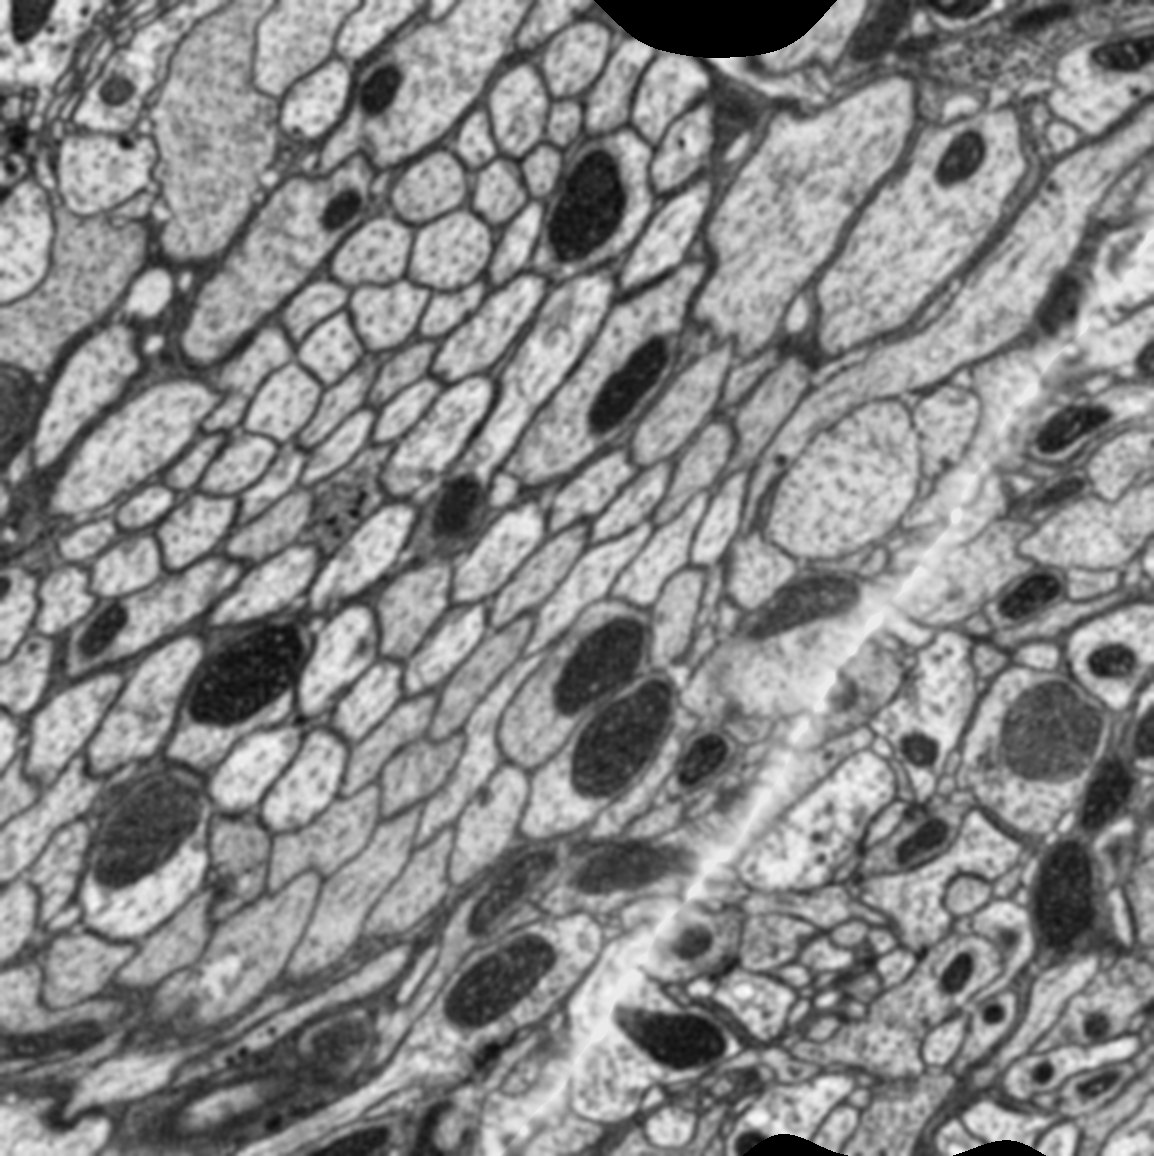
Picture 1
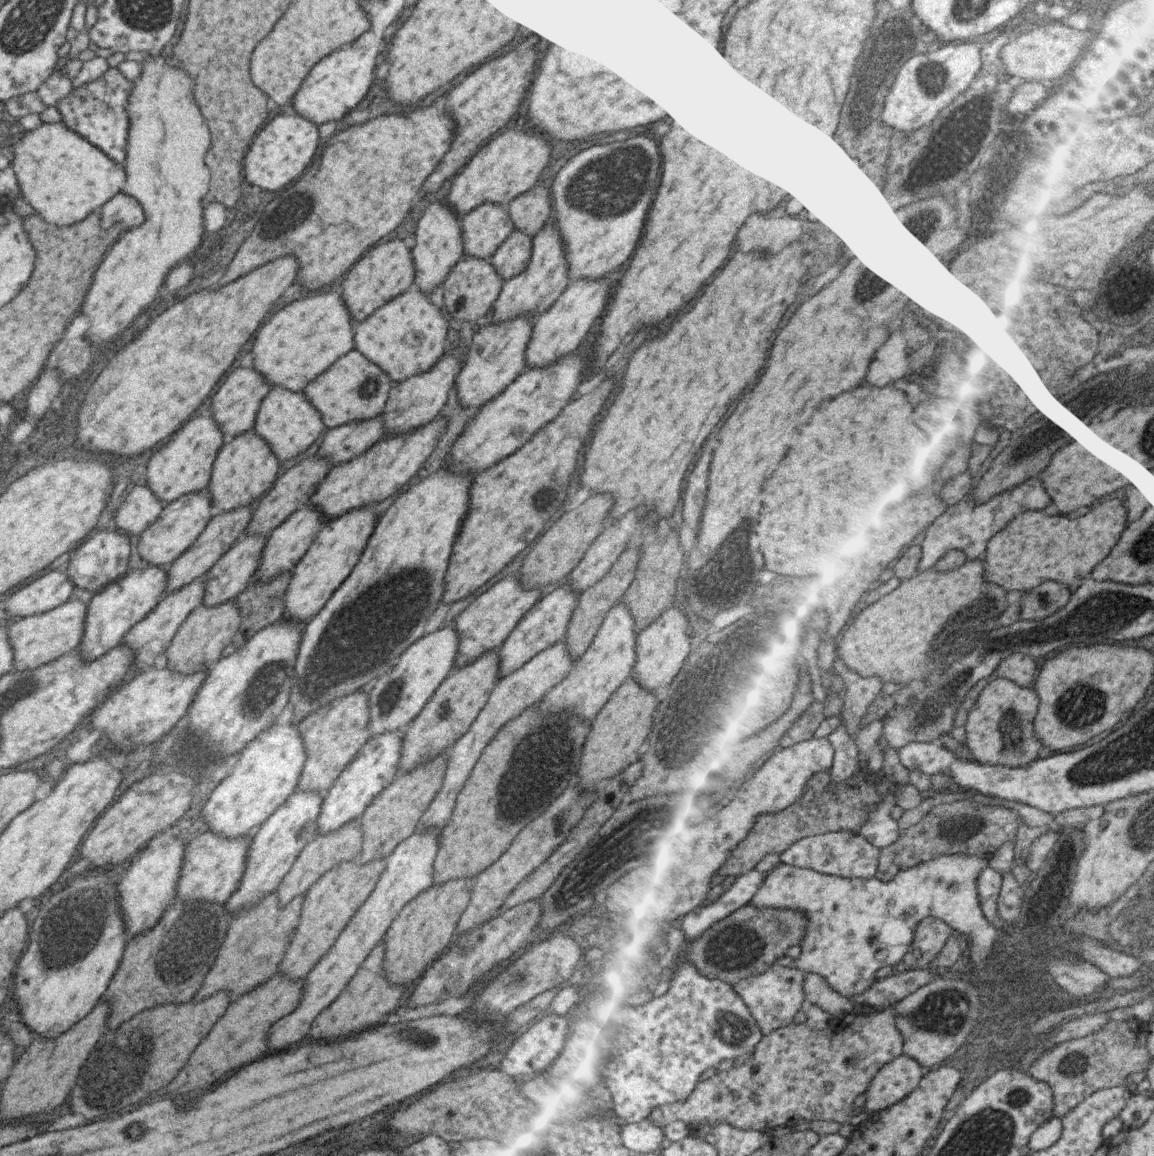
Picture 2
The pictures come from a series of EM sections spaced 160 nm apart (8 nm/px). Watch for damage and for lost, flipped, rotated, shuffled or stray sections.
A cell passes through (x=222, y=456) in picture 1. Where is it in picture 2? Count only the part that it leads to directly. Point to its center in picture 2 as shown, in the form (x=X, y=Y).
(x=177, y=528)

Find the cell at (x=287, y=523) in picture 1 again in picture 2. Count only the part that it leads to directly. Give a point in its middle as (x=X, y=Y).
(x=197, y=644)

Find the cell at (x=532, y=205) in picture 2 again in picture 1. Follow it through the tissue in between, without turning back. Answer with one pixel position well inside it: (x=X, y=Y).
(x=564, y=122)

